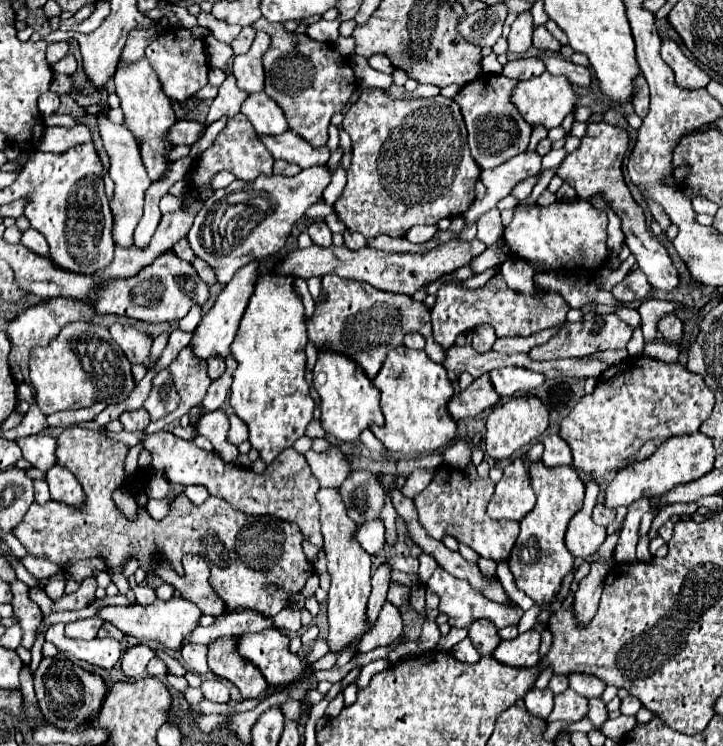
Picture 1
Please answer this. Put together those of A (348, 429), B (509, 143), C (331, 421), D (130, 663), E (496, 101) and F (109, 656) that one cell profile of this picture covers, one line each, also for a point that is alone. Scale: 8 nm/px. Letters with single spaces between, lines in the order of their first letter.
A C
B E
D
F

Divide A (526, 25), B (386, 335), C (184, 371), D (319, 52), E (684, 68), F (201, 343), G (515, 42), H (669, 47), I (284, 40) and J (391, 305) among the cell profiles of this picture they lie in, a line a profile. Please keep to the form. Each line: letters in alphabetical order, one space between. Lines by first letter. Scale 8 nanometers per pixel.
A G
B J
C
D I
E H
F

